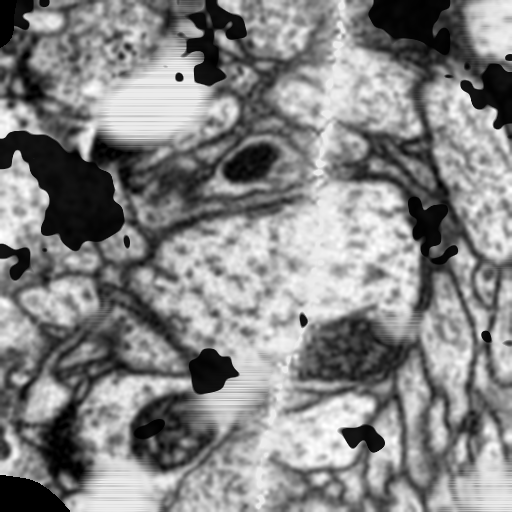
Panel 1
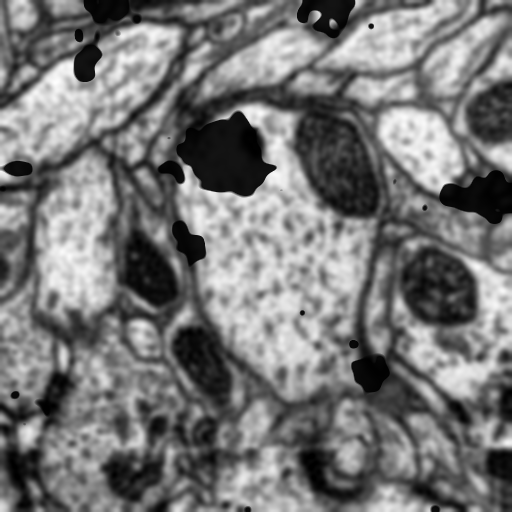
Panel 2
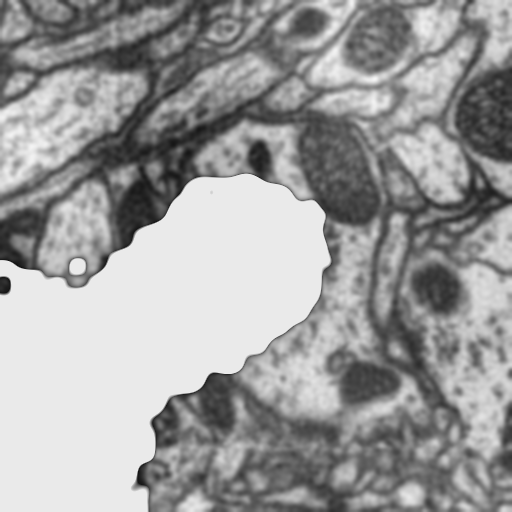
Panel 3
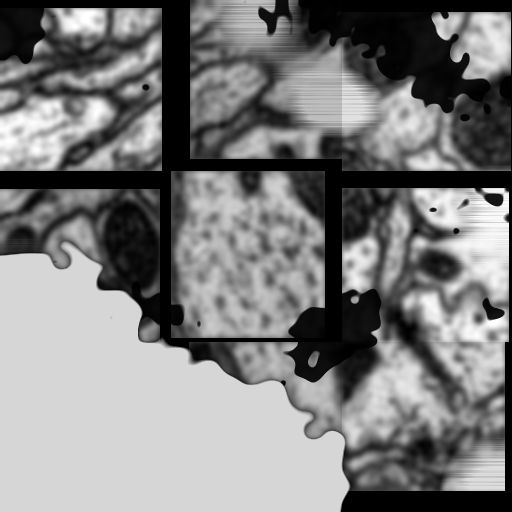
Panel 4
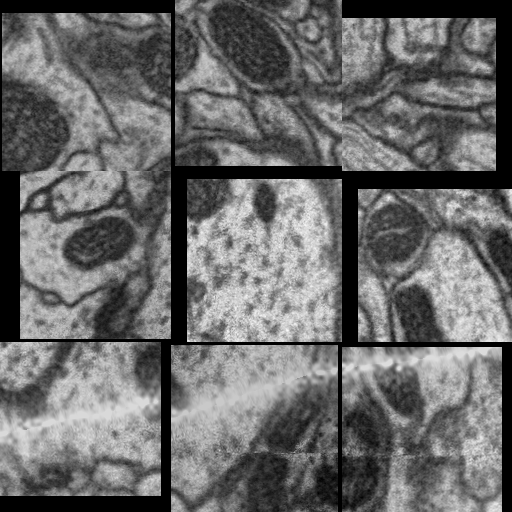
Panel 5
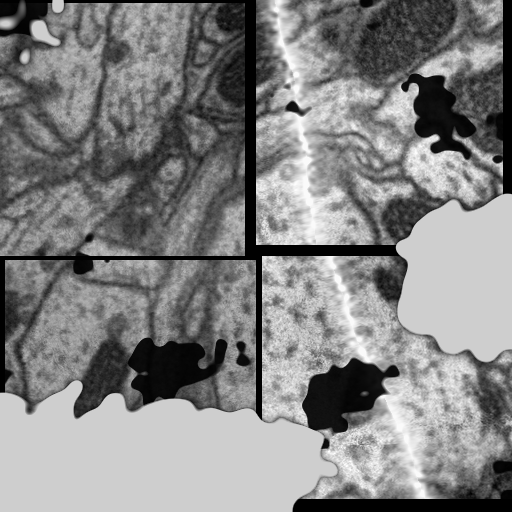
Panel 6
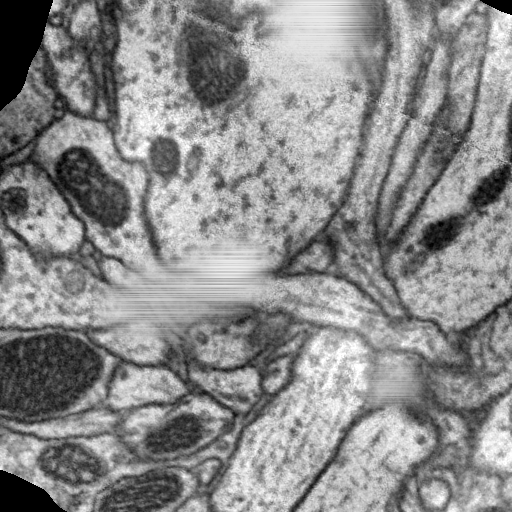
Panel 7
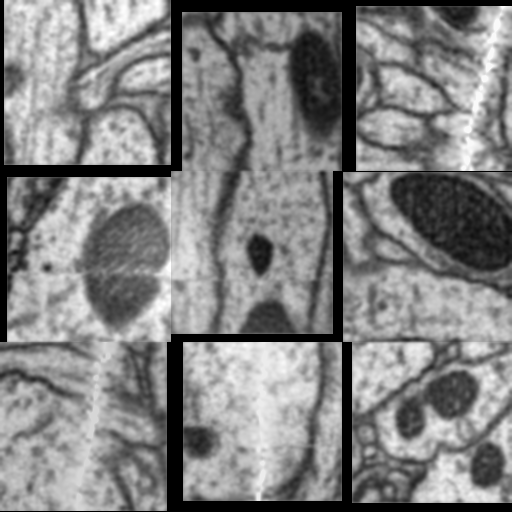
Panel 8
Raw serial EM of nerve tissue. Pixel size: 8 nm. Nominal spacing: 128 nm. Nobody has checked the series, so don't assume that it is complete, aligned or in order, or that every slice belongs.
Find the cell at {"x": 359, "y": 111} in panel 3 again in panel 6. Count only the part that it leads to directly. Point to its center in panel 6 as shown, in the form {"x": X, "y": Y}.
{"x": 263, "y": 138}

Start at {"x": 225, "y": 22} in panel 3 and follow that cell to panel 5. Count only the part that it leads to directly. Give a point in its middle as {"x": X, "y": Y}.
{"x": 308, "y": 30}

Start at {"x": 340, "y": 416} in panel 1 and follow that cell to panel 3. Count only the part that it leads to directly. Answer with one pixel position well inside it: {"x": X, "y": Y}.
{"x": 441, "y": 168}

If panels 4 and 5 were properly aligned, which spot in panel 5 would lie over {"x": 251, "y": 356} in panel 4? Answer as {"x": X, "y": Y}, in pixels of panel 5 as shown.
{"x": 282, "y": 363}

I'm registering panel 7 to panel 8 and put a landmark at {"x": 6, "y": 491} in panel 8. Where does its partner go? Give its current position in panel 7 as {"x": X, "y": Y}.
{"x": 221, "y": 155}

